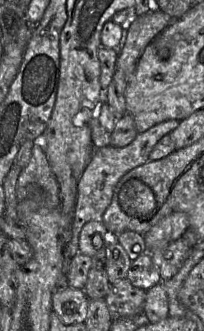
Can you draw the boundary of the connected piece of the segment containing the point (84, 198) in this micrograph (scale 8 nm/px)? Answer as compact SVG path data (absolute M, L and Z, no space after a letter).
M167 120L138 133L136 138L125 147L109 145L94 150L90 163L78 181L76 208L72 219L72 237L68 243L70 260L80 253L79 238L83 226L90 221L102 221L103 215L112 201L114 189L119 180L130 170L147 163L150 153L157 142L163 136L175 130L179 124L179 120Z

